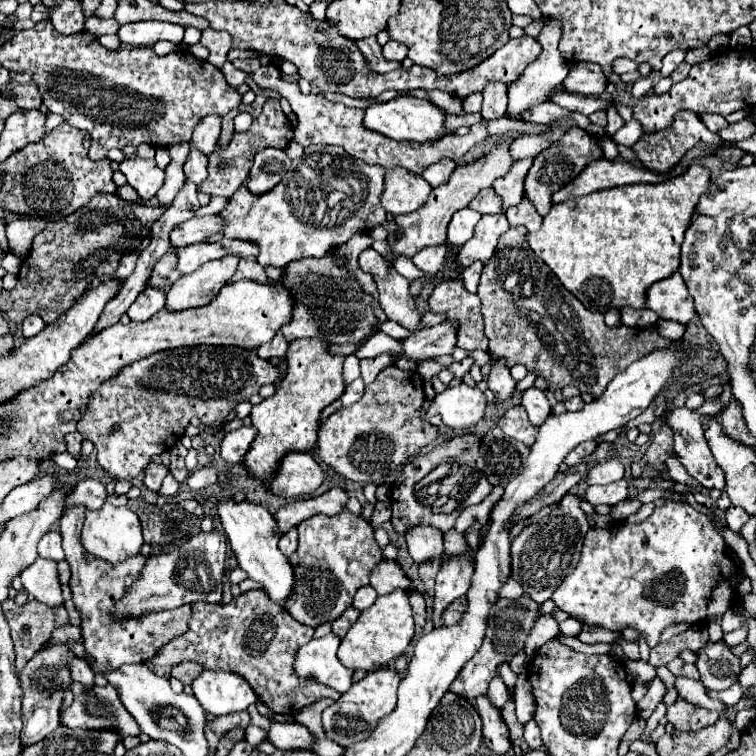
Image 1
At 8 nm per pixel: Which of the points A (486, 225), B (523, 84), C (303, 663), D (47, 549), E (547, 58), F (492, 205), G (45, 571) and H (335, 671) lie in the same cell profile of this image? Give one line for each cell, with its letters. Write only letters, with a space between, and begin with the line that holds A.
A
B E
C H
D
F
G

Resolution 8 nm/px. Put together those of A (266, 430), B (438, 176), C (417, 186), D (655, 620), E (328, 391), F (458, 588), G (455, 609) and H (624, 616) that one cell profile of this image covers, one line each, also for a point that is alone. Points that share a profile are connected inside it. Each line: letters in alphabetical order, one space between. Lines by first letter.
A E
B
C
D H
F
G

